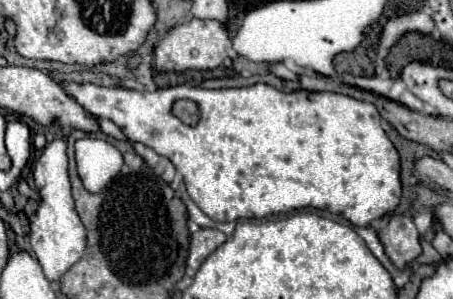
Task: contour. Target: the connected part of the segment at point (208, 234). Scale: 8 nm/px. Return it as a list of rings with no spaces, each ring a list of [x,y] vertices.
[[[199,229],[197,233],[191,235],[189,241],[189,255],[187,255],[187,267],[197,269],[223,241],[227,239],[225,233],[219,229]]]

